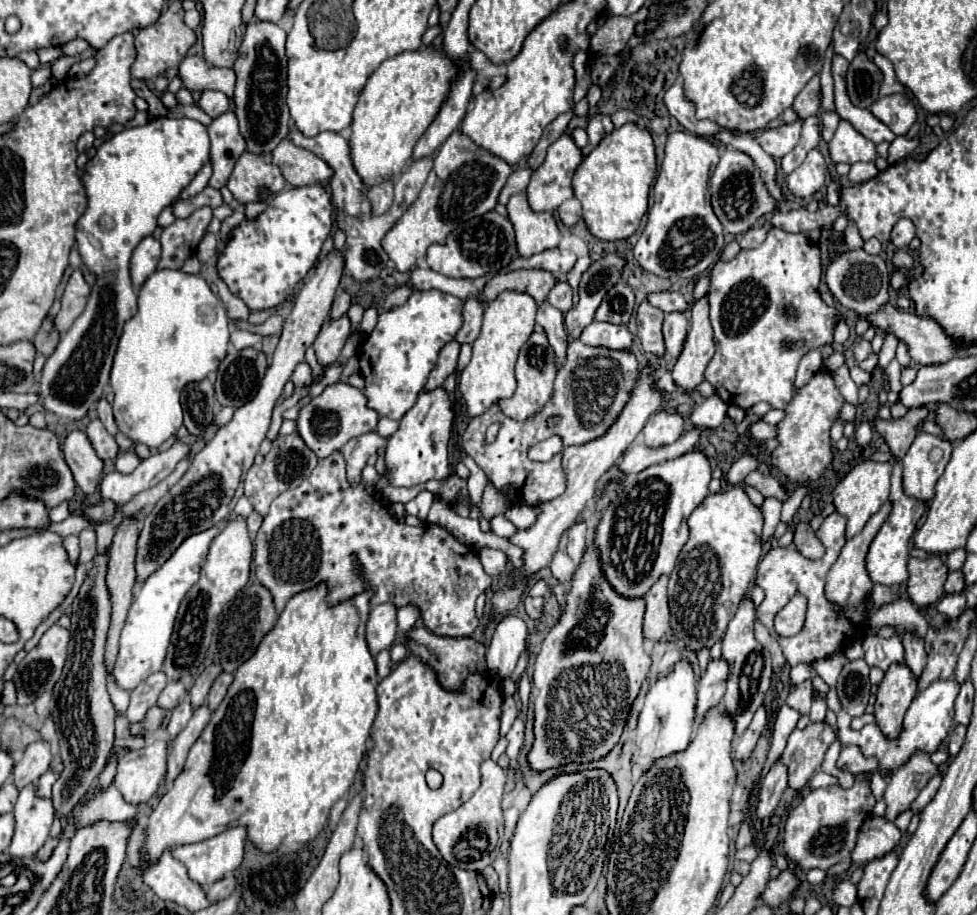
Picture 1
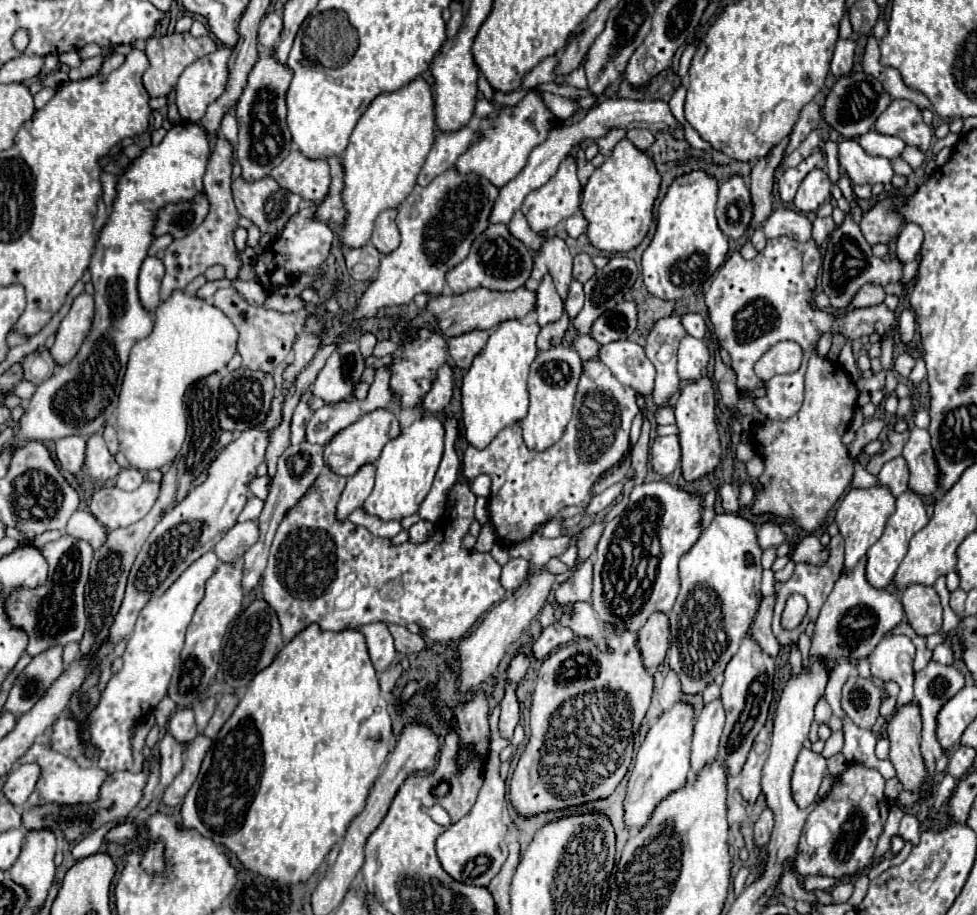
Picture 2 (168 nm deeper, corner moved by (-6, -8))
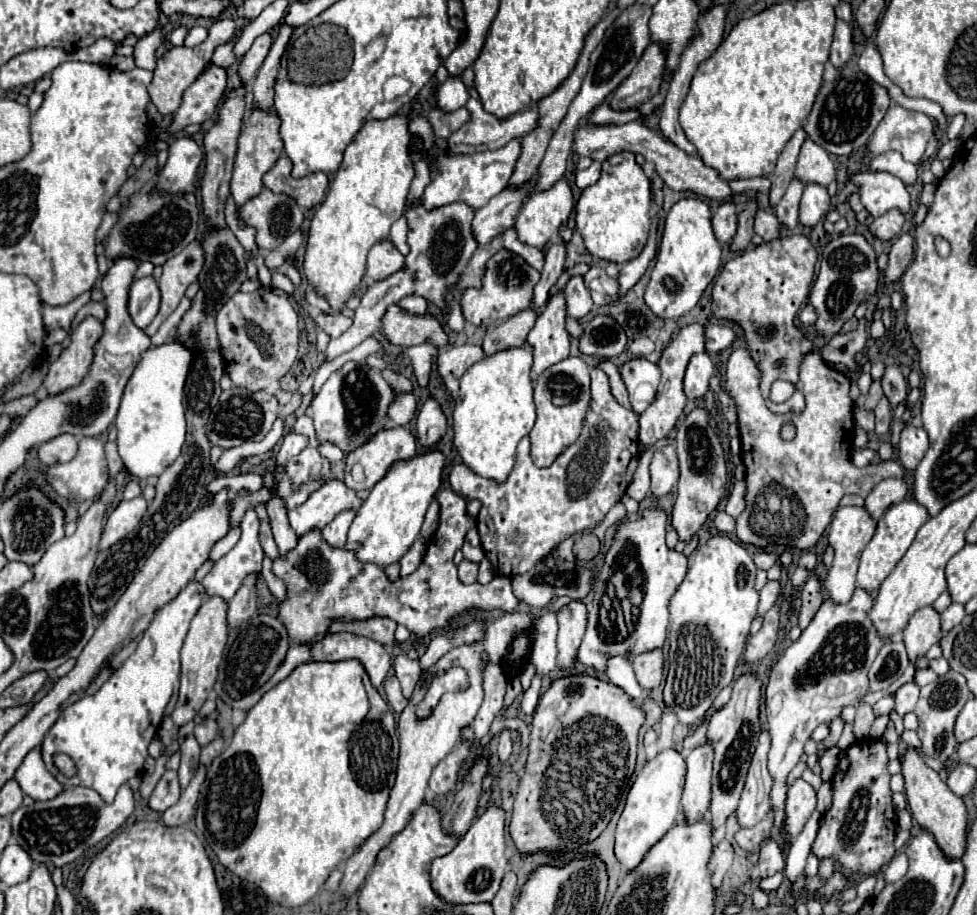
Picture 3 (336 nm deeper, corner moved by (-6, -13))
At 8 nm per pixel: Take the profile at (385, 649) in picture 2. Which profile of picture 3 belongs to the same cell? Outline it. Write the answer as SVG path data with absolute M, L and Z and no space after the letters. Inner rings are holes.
M340 632L332 634L324 640L320 640L316 646L312 646L312 660L344 660L344 658L358 658L370 680L372 686L380 686L390 670L390 652L386 646L382 646L376 640L350 634L350 632Z

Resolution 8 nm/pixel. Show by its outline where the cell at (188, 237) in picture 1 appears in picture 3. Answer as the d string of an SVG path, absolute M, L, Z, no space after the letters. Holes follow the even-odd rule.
M202 240L190 242L180 254L168 258L164 262L164 272L158 280L162 292L162 306L152 324L144 330L148 336L154 336L158 326L174 312L178 302L184 298L186 288L198 280L198 274L204 266L204 248Z

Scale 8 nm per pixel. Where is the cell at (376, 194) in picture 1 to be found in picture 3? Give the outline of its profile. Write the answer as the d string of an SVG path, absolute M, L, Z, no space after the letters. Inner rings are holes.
M386 238L380 240L372 246L370 254L368 254L368 264L366 264L366 274L374 280L382 280L390 274L394 274L396 270L400 270L400 266L404 264L404 256L398 252L398 248Z

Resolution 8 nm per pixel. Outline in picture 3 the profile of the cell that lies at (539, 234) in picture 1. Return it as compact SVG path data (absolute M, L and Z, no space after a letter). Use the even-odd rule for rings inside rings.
M558 290L542 316L538 316L534 328L528 334L528 344L534 348L532 380L536 380L548 366L568 358L570 354L570 336L566 332L566 296L564 290Z

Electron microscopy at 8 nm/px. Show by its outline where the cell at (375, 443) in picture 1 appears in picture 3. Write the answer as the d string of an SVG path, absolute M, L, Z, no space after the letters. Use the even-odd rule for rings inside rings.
M344 510L340 512L330 524L324 526L322 536L330 546L344 546L346 544L346 536L348 536L348 528L354 520L356 512L354 510Z

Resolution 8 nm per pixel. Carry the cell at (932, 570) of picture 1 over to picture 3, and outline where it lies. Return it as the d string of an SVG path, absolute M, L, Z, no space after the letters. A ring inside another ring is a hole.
M932 606L916 610L904 628L904 644L910 660L924 656L930 650L930 646L940 640L942 640L940 614Z

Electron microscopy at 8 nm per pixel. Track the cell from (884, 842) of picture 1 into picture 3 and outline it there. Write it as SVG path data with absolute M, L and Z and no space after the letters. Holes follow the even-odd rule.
M898 852L892 862L884 868L884 876L886 876L886 882L896 882L900 880L904 874L908 872L908 856L904 852Z

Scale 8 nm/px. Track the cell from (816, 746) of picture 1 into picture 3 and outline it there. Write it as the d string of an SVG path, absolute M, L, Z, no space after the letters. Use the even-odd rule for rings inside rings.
M800 776L788 790L786 798L786 824L784 824L784 838L794 838L810 818L816 808L816 790Z

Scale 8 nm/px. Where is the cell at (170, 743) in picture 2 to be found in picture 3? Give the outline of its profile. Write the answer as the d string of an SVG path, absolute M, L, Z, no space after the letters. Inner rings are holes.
M166 770L160 782L156 784L148 804L150 808L164 812L168 806L176 804L176 798L180 796L180 784L178 784L178 772L176 770Z

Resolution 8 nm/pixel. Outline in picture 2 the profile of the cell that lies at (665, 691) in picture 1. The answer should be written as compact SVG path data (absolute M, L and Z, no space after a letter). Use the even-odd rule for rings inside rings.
M676 703L672 711L664 713L660 721L650 727L642 747L638 749L624 799L624 823L630 831L640 831L644 825L648 825L656 805L664 797L686 785L690 771L692 727L694 727L694 713L688 703Z

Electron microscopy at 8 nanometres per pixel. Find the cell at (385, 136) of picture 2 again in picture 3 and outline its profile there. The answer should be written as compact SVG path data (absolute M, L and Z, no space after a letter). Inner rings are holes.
M402 112L386 120L368 120L348 144L328 196L312 218L302 272L334 310L344 308L344 302L360 284L368 250L388 236L390 226L404 212L406 194L416 176L412 160L414 136L408 130L408 122Z

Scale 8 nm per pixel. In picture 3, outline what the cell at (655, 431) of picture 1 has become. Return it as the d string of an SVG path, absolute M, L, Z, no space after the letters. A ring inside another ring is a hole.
M668 444L654 452L650 474L652 474L652 494L654 496L664 496L672 492L674 484L678 482L678 458L676 458L674 446Z

